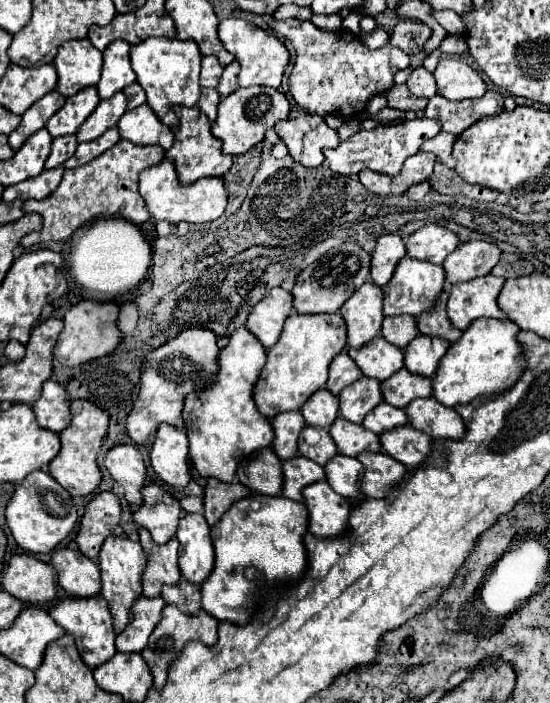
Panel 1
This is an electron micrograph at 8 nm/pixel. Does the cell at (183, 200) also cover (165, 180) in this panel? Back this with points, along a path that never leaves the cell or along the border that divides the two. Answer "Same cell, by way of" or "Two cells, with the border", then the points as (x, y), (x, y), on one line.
Same cell, by way of (172, 192)

